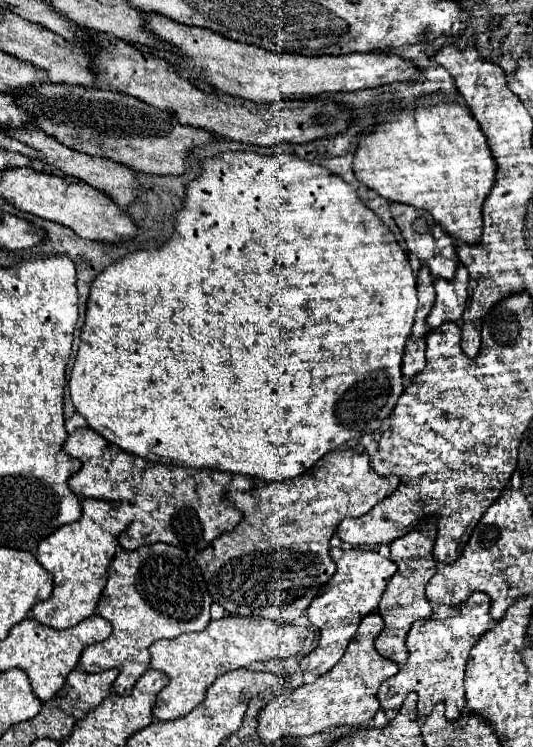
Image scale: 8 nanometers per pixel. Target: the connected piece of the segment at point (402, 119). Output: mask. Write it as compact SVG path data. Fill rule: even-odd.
M426 99L426 107L388 115L374 133L360 141L354 155L354 175L386 201L406 203L430 213L436 225L442 227L454 241L476 245L482 237L482 205L496 179L496 161L490 153L488 139L466 105L432 105L432 99Z

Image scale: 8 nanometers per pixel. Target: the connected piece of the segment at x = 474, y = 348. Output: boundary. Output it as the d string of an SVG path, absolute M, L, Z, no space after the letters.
M462 333L462 351L468 359L474 359L480 351L480 333Z

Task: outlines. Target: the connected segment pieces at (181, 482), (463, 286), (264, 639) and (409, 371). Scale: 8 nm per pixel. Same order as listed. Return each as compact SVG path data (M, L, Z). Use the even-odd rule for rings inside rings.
M90 427L76 429L72 435L68 435L64 451L76 455L82 461L82 469L68 479L70 491L76 497L128 501L138 507L136 519L120 535L120 545L128 551L158 541L176 545L184 551L202 551L206 545L210 545L210 541L218 539L222 533L234 529L242 521L242 513L234 505L226 503L226 499L220 499L220 491L224 495L228 487L240 491L250 491L254 487L253 479L245 475L230 475L214 469L160 465L140 459L108 443Z
M458 265L456 277L452 281L436 279L436 303L428 315L428 325L432 329L440 327L446 321L460 321L468 301L468 271L464 265Z
M224 617L210 621L200 633L186 633L172 641L156 641L150 645L150 667L162 671L170 681L158 693L152 715L158 721L178 719L188 715L202 699L208 685L232 669L248 667L252 661L268 661L276 657L298 655L314 641L314 629L276 623L272 619L254 617Z
M424 337L408 339L406 353L404 353L404 359L402 359L402 373L404 373L404 377L412 379L416 373L420 373L426 367L424 351L426 351Z

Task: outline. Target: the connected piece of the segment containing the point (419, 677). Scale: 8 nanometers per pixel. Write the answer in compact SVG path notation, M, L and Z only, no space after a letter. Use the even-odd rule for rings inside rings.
M474 593L468 597L468 601L448 607L440 605L434 609L434 613L458 613L450 617L430 617L430 619L420 619L416 621L408 635L406 635L406 647L410 651L408 661L400 667L400 671L386 679L380 689L378 689L378 701L380 709L386 713L389 721L394 719L406 699L408 693L418 695L418 705L416 713L418 717L426 715L424 709L432 709L436 703L444 701L446 703L446 719L448 721L458 721L460 715L464 713L464 667L468 661L468 653L474 647L474 643L482 637L482 633L488 631L490 627L490 599L484 593Z

